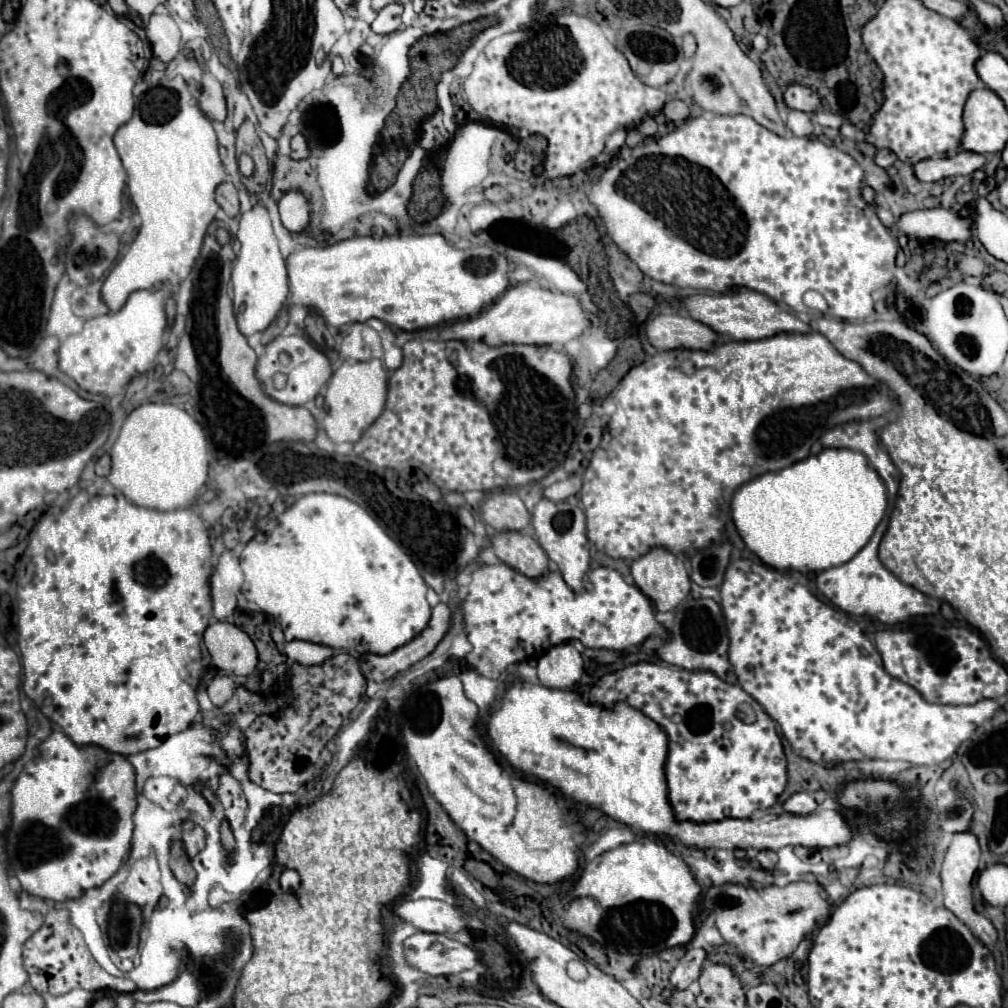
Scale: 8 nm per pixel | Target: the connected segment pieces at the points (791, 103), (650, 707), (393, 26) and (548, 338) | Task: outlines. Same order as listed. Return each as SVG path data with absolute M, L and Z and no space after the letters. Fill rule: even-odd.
M792 83L792 85L786 85L786 89L784 89L784 103L790 109L816 113L822 105L822 99L818 99L818 93L812 91L810 87L800 85L800 83Z
M664 662L636 663L602 675L588 693L592 705L610 707L618 701L642 711L668 735L664 773L678 821L746 819L758 809L770 809L784 791L786 757L776 725L738 685L728 685L706 671L686 671ZM738 705L748 705L754 721L738 719ZM726 723L732 727L724 729Z
M396 3L386 5L386 7L378 13L378 17L374 19L374 23L372 23L370 27L372 27L372 31L378 33L378 35L392 33L392 31L400 29L400 25L402 25L400 15L402 15L402 7L400 7L400 5L396 5Z
M520 283L510 289L502 297L498 297L490 307L480 311L476 317L458 321L446 327L440 327L442 339L460 339L460 341L484 341L488 345L502 343L526 343L526 345L562 345L580 335L584 335L592 327L590 313L586 313L574 295L550 291L538 285Z

